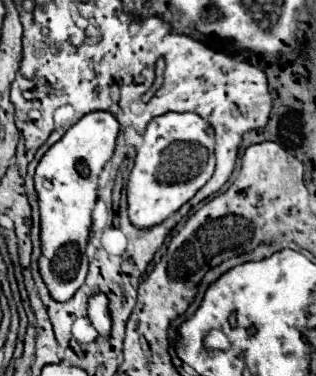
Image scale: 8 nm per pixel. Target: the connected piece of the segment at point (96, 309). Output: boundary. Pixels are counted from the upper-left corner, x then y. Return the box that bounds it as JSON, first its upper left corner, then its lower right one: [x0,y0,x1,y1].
[88,294,110,336]

